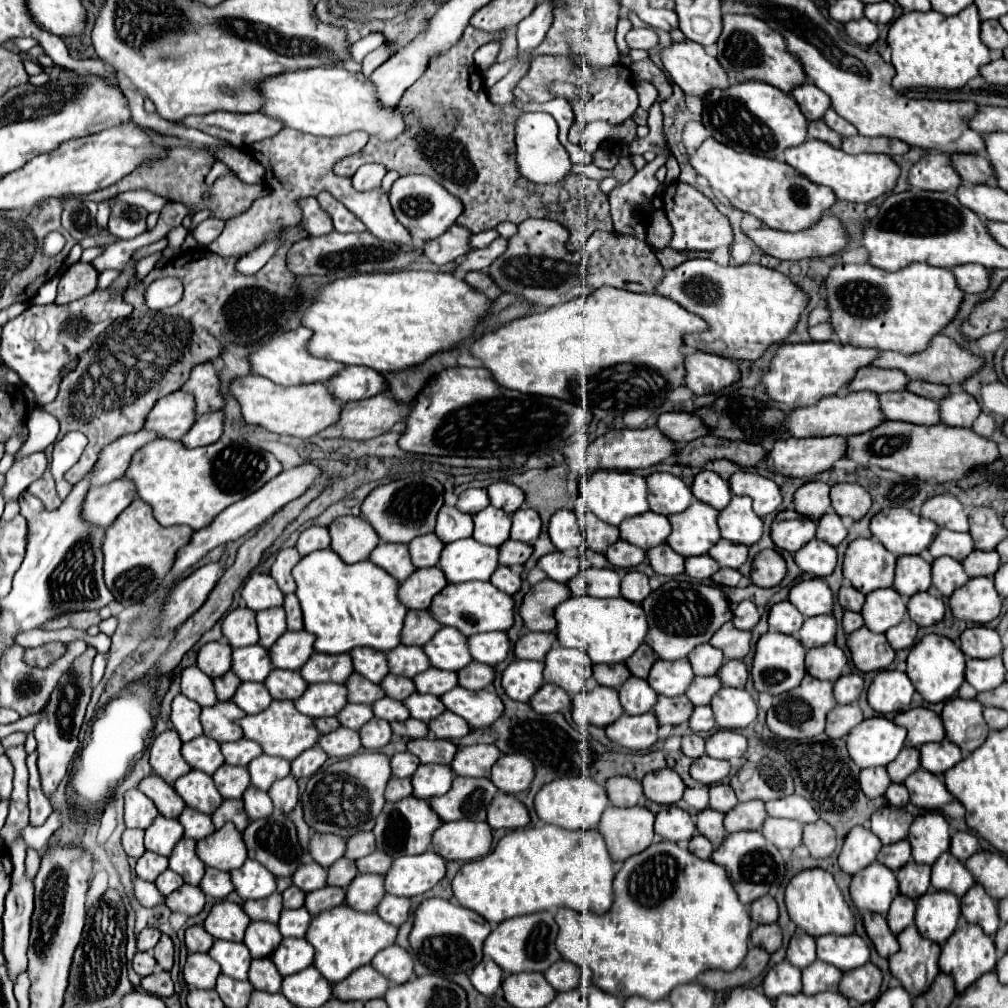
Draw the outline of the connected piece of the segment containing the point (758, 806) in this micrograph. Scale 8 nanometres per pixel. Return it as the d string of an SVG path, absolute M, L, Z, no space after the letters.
M750 800L746 804L734 806L724 818L726 832L740 832L740 830L762 830L766 820L766 808L762 800Z

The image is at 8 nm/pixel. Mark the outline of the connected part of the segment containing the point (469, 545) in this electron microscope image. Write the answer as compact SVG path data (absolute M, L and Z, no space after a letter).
M474 538L458 540L444 546L438 566L452 584L490 580L492 572L498 568L498 548L480 544Z

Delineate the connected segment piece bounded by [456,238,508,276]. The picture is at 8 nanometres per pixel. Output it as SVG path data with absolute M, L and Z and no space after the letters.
M496 238L490 246L482 248L482 250L472 250L462 260L458 260L456 274L462 276L472 270L486 270L490 266L490 262L494 262L494 258L498 258L498 256L502 256L502 252L506 252L506 242L508 242L508 238Z

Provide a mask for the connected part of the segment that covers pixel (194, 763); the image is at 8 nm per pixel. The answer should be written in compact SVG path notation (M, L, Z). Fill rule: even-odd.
M198 736L198 738L182 744L182 756L192 768L202 770L210 776L224 764L220 744L208 736Z

